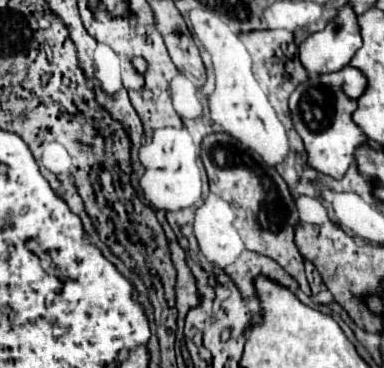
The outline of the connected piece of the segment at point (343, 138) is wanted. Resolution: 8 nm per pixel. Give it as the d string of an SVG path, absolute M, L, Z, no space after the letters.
M345 66L339 72L311 76L291 94L291 120L307 148L307 164L317 172L337 180L343 178L347 168L353 164L355 150L367 142L367 136L351 120L351 114L357 108L357 98L363 94L365 84L367 80L357 68Z

